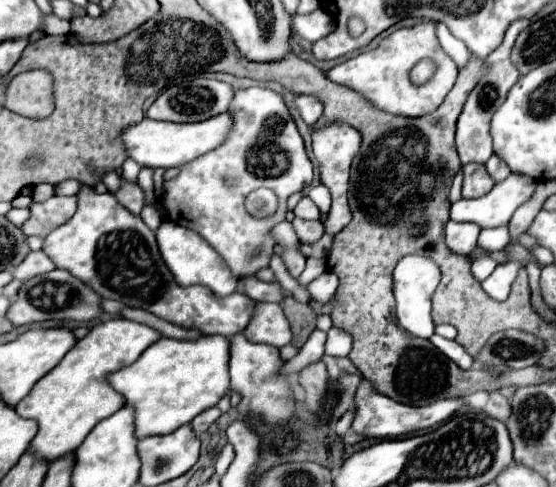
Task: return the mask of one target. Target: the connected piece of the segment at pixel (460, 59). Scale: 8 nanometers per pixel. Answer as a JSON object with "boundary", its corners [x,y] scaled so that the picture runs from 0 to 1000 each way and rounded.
{"boundary":[[[786,47],[786,76],[790,76],[790,88],[800,101],[800,109],[811,113],[826,138],[836,138],[847,125],[847,117],[851,117],[847,105],[836,97],[833,84],[826,84],[811,72],[811,64],[804,60],[800,47]]]}

